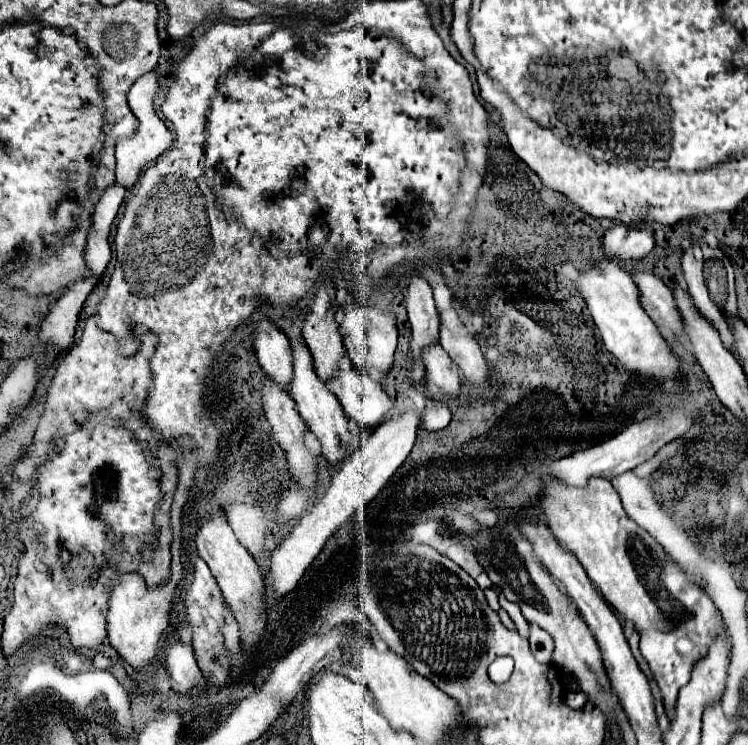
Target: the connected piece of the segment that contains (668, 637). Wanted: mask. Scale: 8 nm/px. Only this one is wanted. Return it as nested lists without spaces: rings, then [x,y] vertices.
[[[545,477],[539,509],[545,513],[553,535],[567,551],[575,553],[603,597],[623,619],[631,619],[635,625],[641,635],[641,655],[659,683],[671,719],[677,693],[689,681],[693,663],[707,653],[709,643],[717,635],[723,635],[723,621],[717,607],[687,573],[665,557],[661,545],[629,519],[617,491],[607,479],[591,477],[587,485],[573,487],[557,477]]]

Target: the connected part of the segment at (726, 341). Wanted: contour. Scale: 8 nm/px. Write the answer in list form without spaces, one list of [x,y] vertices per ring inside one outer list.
[[[693,239],[691,243],[697,251],[695,253],[683,253],[681,257],[681,269],[683,269],[683,277],[687,281],[689,287],[689,295],[695,301],[695,307],[707,317],[711,319],[711,323],[715,325],[715,329],[719,329],[721,337],[723,337],[723,345],[727,345],[727,349],[731,347],[731,331],[727,329],[727,323],[723,321],[723,313],[721,309],[711,301],[707,285],[705,285],[705,261],[707,259],[721,259],[721,251],[699,251],[699,239]]]

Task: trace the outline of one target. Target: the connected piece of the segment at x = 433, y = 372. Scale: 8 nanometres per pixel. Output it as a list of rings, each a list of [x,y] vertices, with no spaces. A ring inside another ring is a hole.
[[[439,343],[427,345],[423,347],[421,353],[421,363],[425,365],[425,373],[427,373],[427,381],[435,383],[439,387],[439,391],[443,395],[447,395],[449,399],[459,399],[463,393],[463,377],[459,373],[459,367],[455,365],[455,361],[447,355],[447,351],[443,351],[443,347]]]

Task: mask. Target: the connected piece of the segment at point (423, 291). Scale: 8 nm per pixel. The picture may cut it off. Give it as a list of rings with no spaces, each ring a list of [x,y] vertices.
[[[413,275],[405,297],[407,313],[411,315],[413,337],[439,337],[439,317],[431,293],[431,285],[425,277]]]

